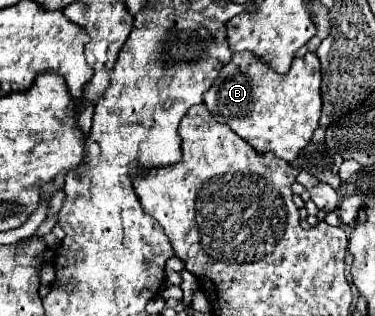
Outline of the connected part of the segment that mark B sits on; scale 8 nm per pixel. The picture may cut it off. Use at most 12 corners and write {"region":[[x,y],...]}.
{"region":[[315,53],[279,75],[233,55],[203,103],[287,163],[321,113]]}

